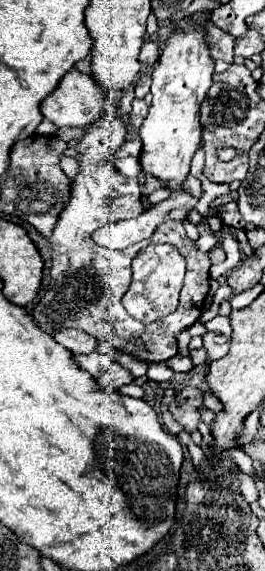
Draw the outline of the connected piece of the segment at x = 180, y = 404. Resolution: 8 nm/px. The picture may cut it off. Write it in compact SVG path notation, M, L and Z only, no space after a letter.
M183 388L173 402L169 404L169 410L173 412L173 418L187 430L195 432L199 422L201 422L201 412L203 412L203 392L199 388Z

